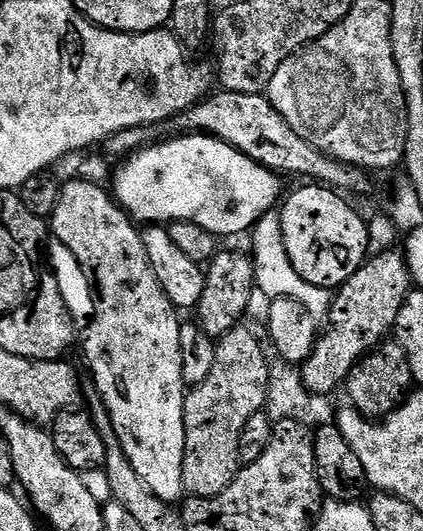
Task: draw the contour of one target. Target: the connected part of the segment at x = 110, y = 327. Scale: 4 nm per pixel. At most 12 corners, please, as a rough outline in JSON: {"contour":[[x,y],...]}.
{"contour":[[108,188],[51,233],[97,288],[79,349],[139,479],[182,500],[182,322]]}

